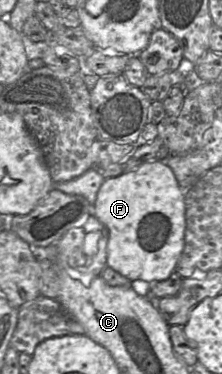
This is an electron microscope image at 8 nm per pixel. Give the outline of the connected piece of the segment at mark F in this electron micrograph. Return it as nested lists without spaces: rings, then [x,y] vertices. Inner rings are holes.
[[[145,162],[132,171],[105,179],[93,204],[93,216],[108,230],[107,266],[132,282],[149,284],[165,280],[175,271],[185,244],[185,194],[164,162]]]

